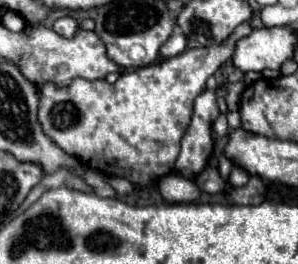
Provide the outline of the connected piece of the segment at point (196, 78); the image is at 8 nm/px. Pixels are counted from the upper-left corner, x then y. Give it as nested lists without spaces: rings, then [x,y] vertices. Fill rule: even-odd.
[[[244,22],[220,44],[192,48],[164,62],[126,72],[118,78],[116,84],[108,84],[106,80],[90,82],[84,78],[72,80],[72,84],[66,88],[60,88],[56,84],[44,84],[40,88],[38,104],[38,120],[42,124],[42,132],[46,132],[46,136],[50,136],[50,140],[54,140],[68,156],[78,158],[90,170],[98,170],[102,174],[116,174],[128,178],[132,184],[148,186],[174,170],[174,160],[180,152],[180,140],[192,118],[194,98],[206,88],[208,76],[212,76],[232,56],[236,40],[248,36],[250,32],[252,28],[248,26],[248,22]]]

